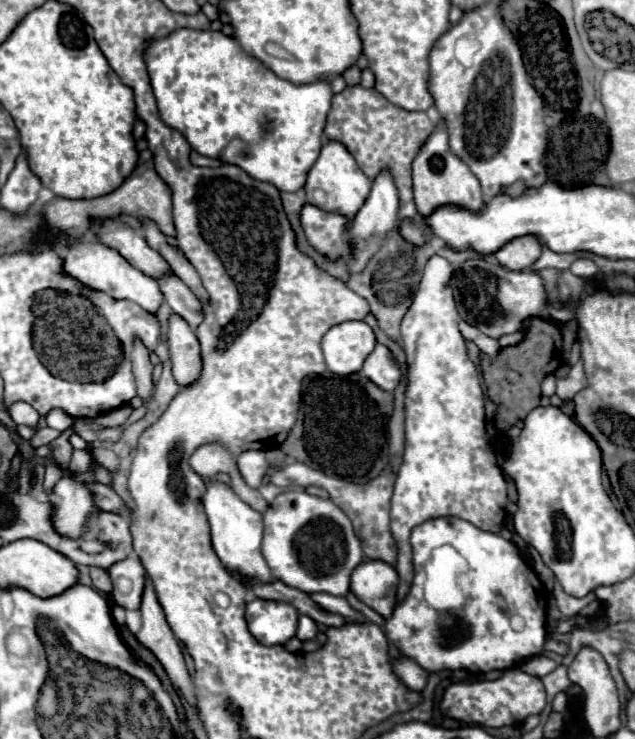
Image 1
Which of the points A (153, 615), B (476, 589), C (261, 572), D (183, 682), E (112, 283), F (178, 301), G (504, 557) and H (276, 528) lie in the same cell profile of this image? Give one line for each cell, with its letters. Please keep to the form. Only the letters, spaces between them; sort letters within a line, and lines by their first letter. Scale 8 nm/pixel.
A D
B G
C
E
F
H

